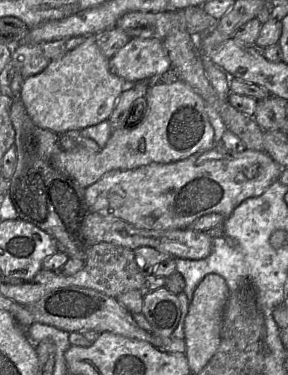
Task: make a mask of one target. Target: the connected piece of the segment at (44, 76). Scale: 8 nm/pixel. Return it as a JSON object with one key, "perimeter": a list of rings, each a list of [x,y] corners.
{"perimeter":[[[88,39],[62,57],[52,61],[42,72],[24,80],[20,99],[33,122],[57,134],[68,130],[82,130],[107,120],[114,106],[128,86],[122,78],[110,71],[109,59],[105,57],[93,39]]]}

